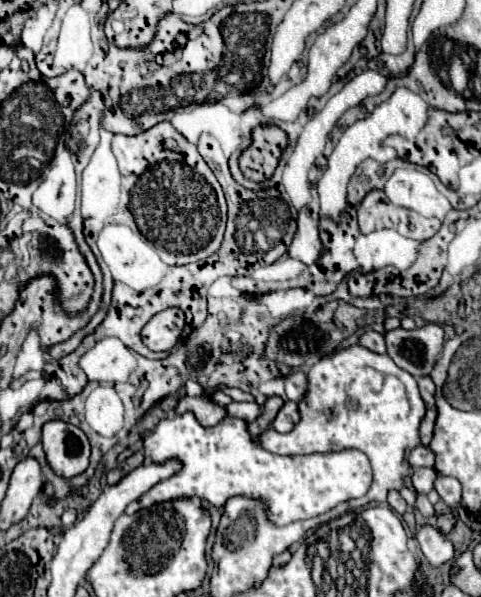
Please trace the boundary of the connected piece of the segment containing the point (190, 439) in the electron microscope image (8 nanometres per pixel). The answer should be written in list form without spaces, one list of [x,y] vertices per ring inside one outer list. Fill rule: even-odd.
[[[191,412],[161,420],[143,440],[145,464],[163,464],[165,460],[179,460],[181,468],[171,478],[157,482],[139,500],[131,502],[125,514],[135,514],[153,504],[201,498],[223,508],[233,496],[261,500],[267,506],[267,520],[275,526],[285,526],[295,520],[315,518],[333,510],[337,504],[361,498],[371,486],[369,458],[361,450],[333,450],[301,456],[279,456],[265,450],[259,438],[251,436],[247,422],[241,418],[223,418],[217,426],[203,428]]]

